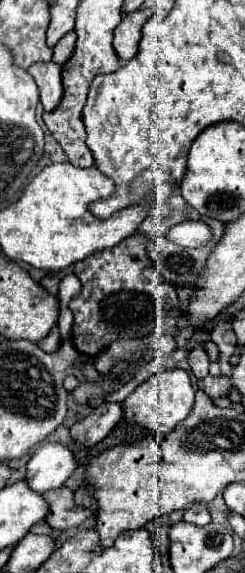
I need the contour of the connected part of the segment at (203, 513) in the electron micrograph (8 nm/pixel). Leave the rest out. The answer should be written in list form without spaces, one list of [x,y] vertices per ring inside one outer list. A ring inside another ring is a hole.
[[[194,504],[184,512],[184,520],[196,526],[206,526],[210,524],[210,512],[206,510],[204,504]]]

